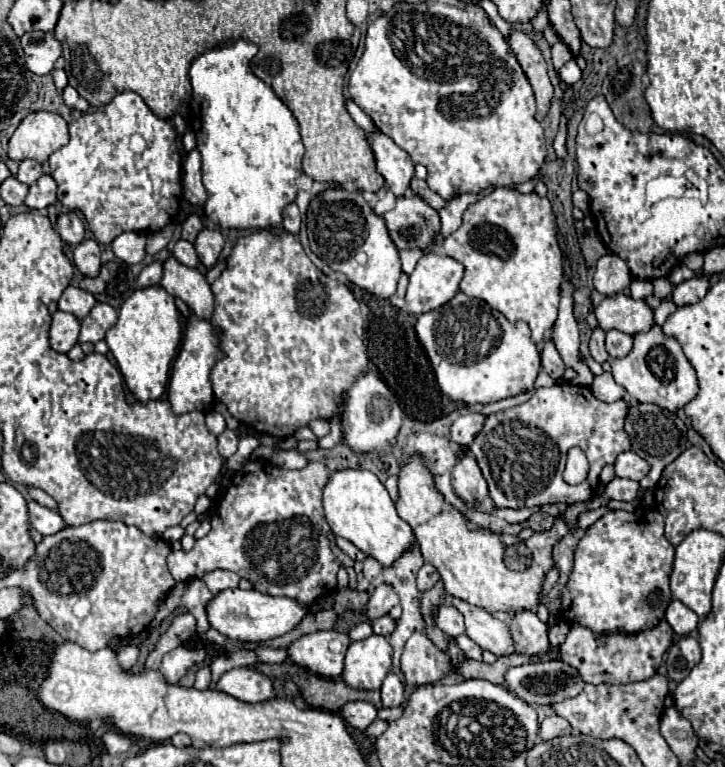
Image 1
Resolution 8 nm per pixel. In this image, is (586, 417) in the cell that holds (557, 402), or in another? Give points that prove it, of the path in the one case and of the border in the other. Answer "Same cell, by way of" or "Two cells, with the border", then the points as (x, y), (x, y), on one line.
Same cell, by way of (571, 416)

